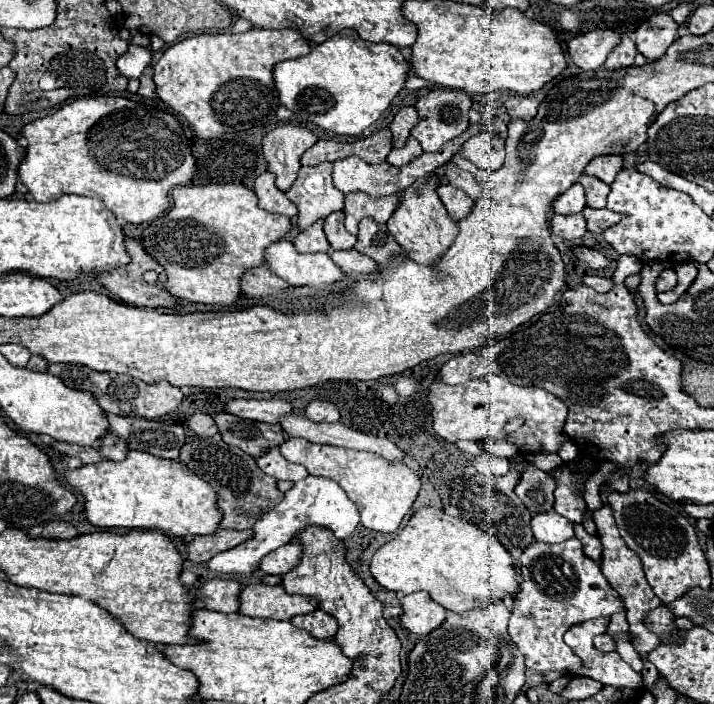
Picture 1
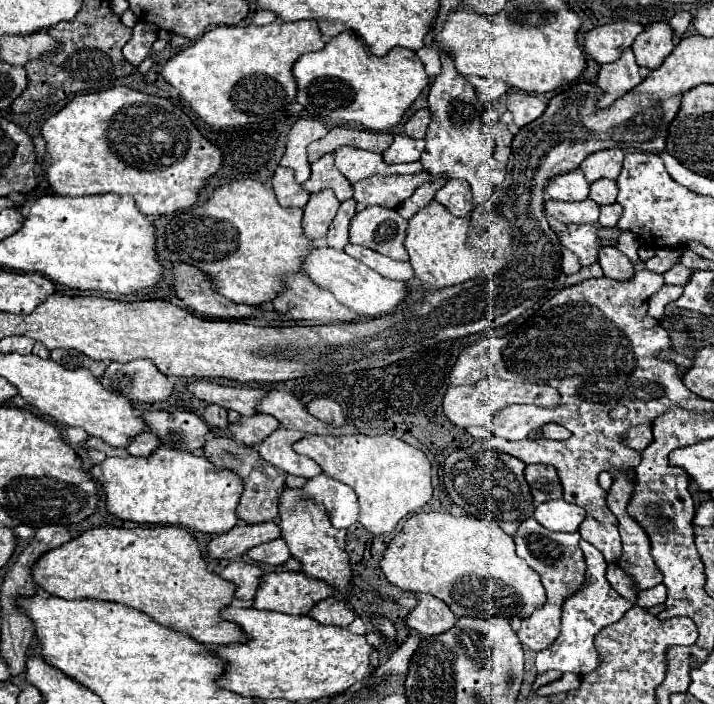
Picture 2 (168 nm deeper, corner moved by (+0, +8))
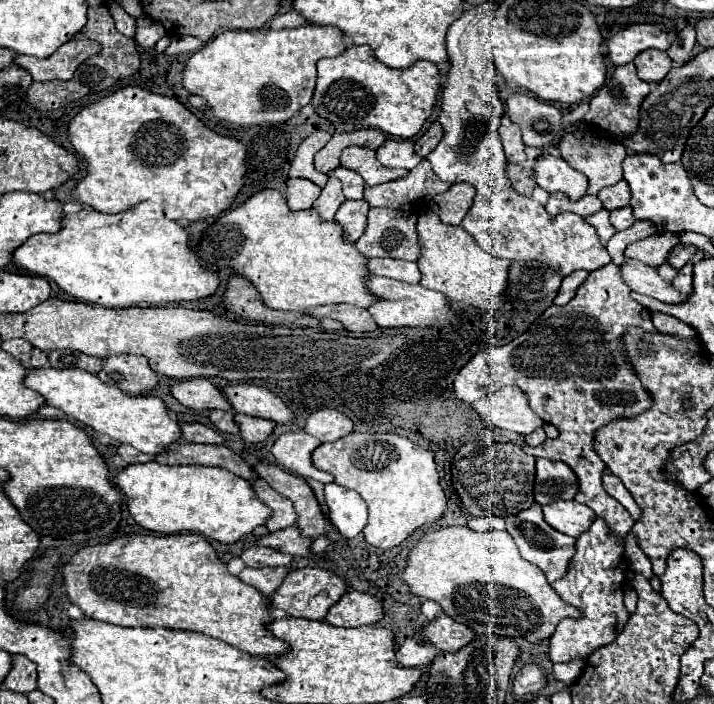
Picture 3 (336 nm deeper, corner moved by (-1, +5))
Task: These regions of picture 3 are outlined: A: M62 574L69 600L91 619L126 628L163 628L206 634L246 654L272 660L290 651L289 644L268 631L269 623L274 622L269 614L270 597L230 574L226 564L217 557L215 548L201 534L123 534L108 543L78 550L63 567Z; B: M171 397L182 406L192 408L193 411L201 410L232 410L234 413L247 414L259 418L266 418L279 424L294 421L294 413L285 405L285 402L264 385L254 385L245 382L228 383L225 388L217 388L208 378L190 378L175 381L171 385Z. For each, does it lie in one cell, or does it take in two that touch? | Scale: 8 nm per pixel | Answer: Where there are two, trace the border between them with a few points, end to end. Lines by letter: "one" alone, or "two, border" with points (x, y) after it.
A: one
B: two, border (220, 388), (219, 390), (232, 409)

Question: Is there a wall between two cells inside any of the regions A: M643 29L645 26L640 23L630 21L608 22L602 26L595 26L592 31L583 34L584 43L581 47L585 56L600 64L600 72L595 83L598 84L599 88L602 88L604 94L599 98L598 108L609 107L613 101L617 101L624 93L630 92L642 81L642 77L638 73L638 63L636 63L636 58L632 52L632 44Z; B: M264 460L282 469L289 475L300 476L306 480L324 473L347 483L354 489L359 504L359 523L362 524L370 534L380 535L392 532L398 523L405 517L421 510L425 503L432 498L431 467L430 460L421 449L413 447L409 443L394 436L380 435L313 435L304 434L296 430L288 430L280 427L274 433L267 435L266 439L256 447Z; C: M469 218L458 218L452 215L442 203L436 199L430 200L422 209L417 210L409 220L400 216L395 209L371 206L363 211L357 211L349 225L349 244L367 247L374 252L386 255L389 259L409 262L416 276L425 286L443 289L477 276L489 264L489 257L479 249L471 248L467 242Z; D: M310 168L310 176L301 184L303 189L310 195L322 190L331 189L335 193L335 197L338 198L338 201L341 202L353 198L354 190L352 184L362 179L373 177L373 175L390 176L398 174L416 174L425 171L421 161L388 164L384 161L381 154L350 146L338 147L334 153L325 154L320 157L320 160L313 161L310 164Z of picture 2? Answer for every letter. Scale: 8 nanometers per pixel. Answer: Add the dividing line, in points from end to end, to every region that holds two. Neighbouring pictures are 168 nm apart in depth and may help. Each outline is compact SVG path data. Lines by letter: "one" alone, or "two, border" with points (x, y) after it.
A: two, border (631, 46), (615, 60), (600, 65)
B: two, border (305, 436), (298, 439), (292, 445), (292, 449), (311, 458), (322, 471)
C: two, border (408, 220), (403, 246), (409, 261)
D: two, border (333, 153), (333, 165), (351, 184)

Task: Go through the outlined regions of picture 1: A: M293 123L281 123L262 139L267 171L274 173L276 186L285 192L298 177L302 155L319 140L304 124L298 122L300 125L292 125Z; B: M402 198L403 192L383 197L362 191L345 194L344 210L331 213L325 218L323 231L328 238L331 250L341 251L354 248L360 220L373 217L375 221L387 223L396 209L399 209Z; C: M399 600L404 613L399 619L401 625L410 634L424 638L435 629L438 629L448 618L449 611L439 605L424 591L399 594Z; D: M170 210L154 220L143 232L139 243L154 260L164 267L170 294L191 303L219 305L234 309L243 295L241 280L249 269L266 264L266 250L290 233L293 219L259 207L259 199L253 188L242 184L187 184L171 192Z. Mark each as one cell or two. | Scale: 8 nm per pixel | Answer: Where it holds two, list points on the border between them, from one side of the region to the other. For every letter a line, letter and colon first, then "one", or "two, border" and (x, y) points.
A: one
B: two, border (343, 211), (345, 228), (356, 236)
C: one
D: one

